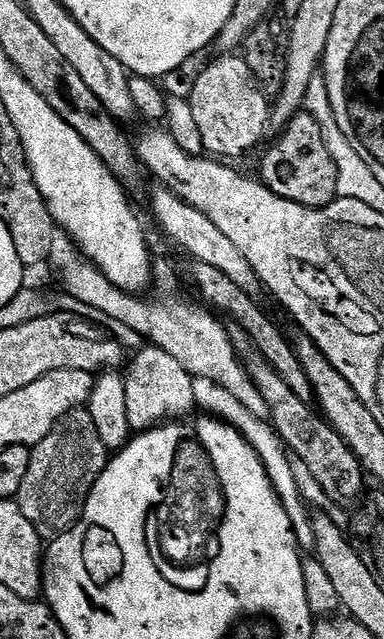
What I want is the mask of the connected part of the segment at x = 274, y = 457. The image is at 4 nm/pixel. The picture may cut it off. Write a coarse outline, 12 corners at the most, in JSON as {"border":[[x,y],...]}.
{"border":[[206,377],[193,378],[196,408],[253,445],[295,526],[315,545],[293,456],[270,422]]}

